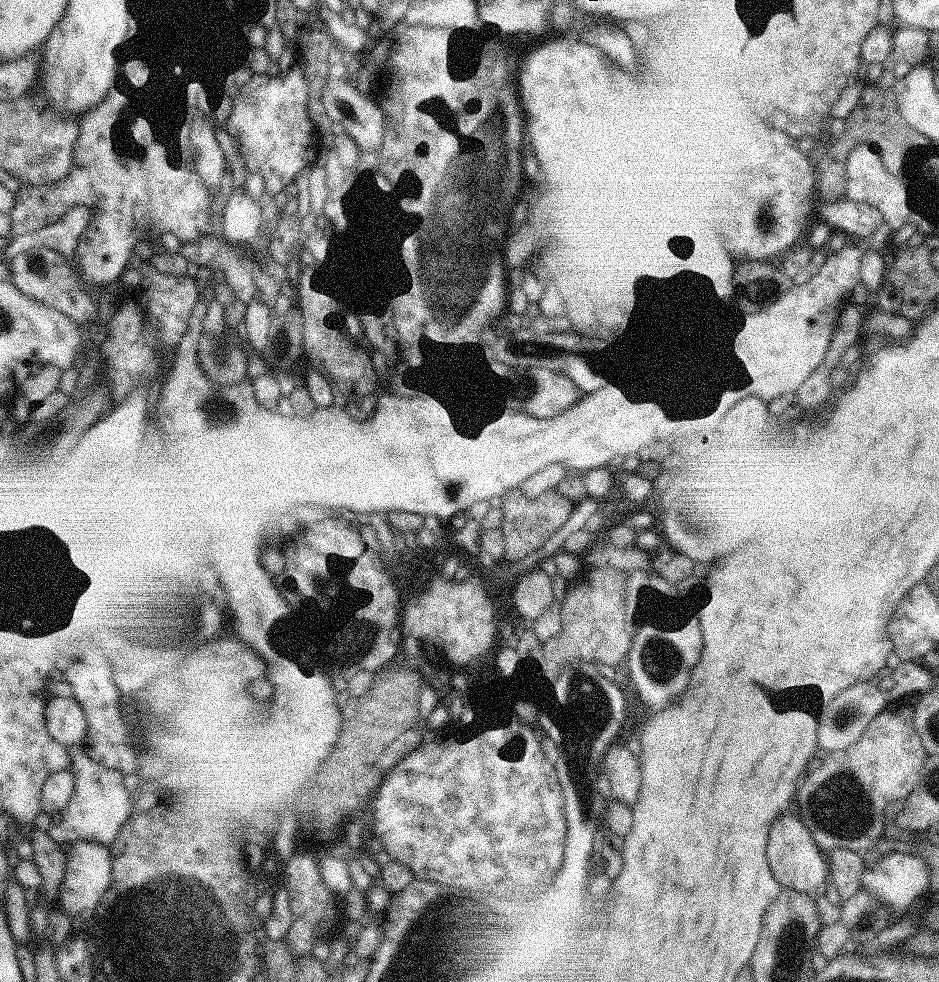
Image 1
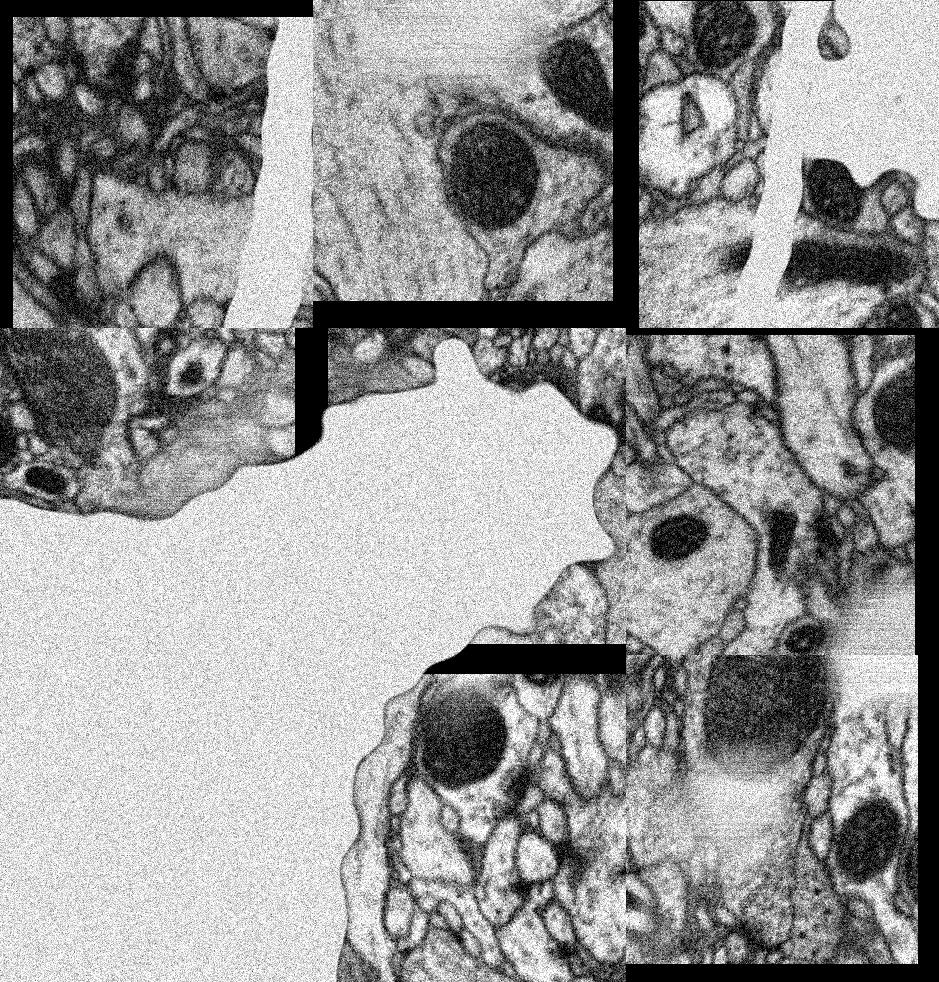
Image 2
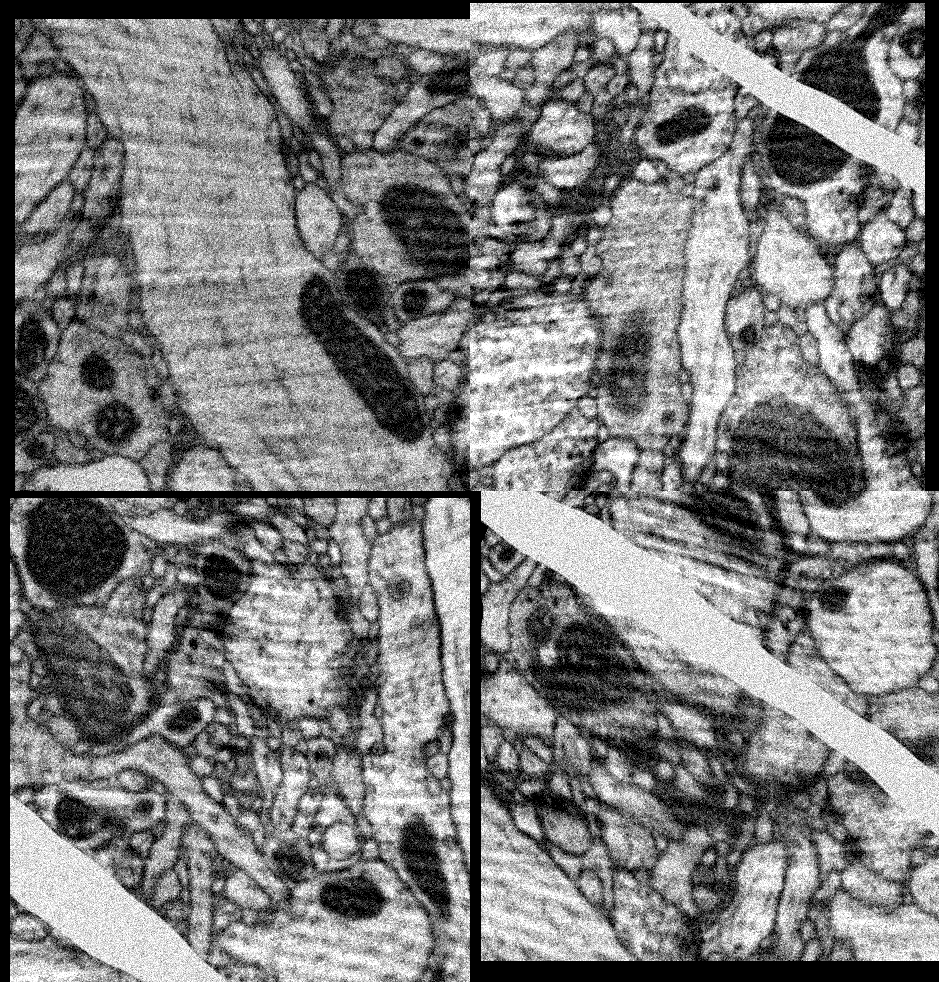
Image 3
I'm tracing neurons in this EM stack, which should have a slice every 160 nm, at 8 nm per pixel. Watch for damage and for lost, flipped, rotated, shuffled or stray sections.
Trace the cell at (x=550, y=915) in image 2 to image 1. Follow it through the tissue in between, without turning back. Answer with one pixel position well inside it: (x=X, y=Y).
(x=58, y=788)

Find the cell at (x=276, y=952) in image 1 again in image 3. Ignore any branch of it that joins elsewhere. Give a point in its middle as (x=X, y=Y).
(x=638, y=294)

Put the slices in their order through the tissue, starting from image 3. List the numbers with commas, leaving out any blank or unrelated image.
3, 2, 1

